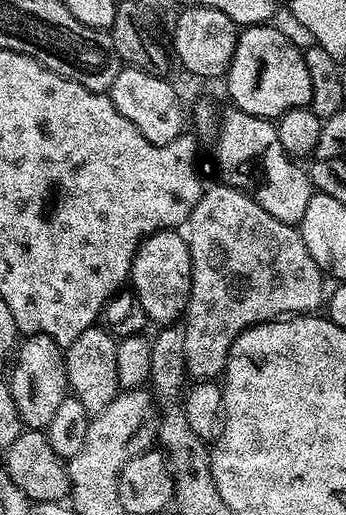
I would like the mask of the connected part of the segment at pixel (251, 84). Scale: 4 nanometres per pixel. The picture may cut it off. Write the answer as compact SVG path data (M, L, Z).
M270 23L252 24L244 27L237 38L237 46L233 50L231 65L227 68L225 83L227 92L231 95L230 103L240 108L245 114L263 116L274 121L284 116L294 108L306 108L311 102L311 87L309 86L309 66L305 66L304 49L298 48L279 28L271 28Z

